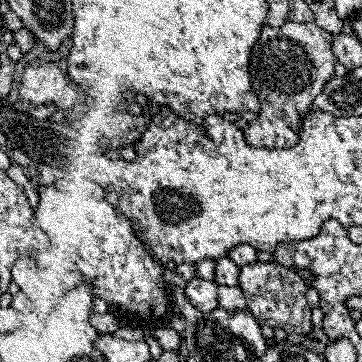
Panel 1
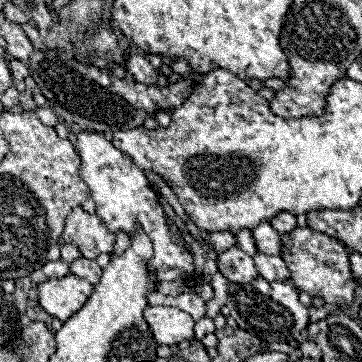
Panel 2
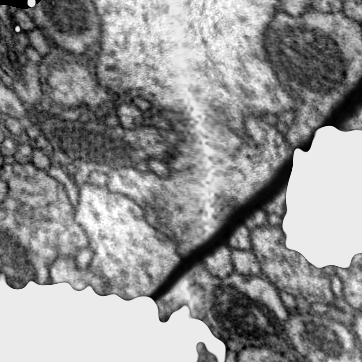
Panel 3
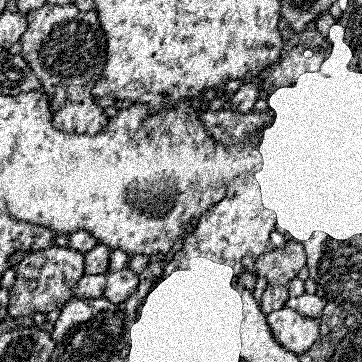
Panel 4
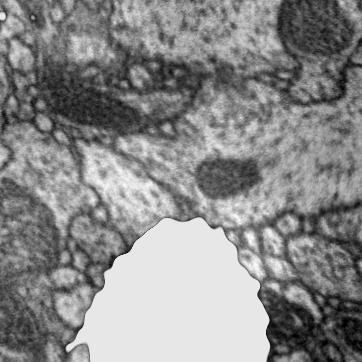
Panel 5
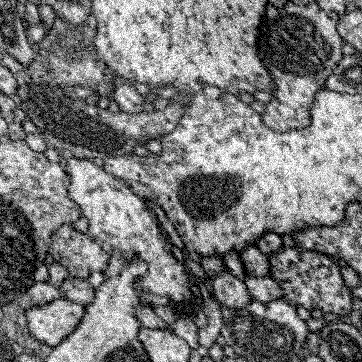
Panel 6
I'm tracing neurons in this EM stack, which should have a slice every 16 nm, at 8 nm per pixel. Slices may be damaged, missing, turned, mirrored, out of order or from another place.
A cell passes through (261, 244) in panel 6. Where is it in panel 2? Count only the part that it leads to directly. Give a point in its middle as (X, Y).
(286, 222)

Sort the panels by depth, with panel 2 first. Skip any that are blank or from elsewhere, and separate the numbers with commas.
2, 6, 5, 4, 1, 3

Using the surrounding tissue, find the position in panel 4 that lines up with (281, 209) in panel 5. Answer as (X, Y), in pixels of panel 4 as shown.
(90, 228)

